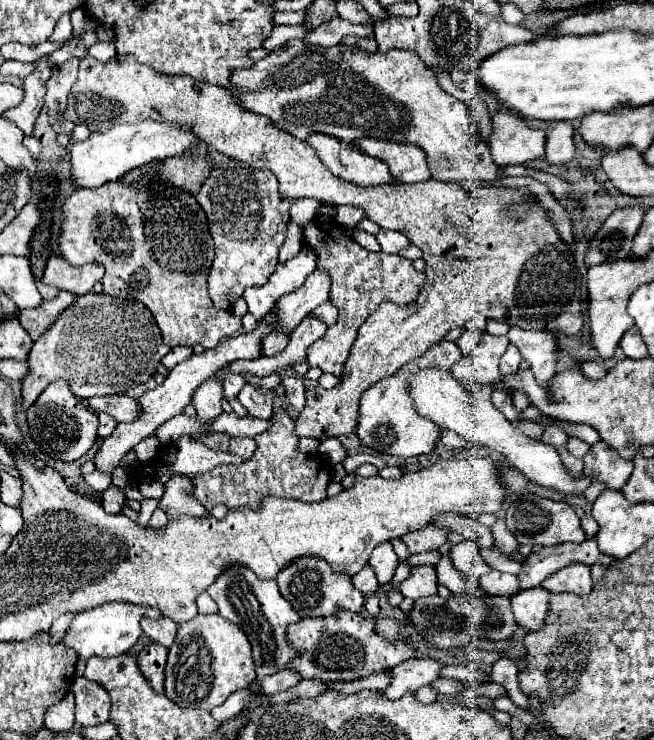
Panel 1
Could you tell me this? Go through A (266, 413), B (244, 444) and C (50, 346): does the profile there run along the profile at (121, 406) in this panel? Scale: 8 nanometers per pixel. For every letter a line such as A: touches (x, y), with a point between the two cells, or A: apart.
A: apart
B: apart
C: touches (103, 395)

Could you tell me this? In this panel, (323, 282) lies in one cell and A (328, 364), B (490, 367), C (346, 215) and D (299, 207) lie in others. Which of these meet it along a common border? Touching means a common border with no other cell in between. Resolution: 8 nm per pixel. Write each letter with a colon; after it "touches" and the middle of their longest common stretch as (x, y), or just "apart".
A: touches (331, 280)
B: apart
C: apart
D: apart

